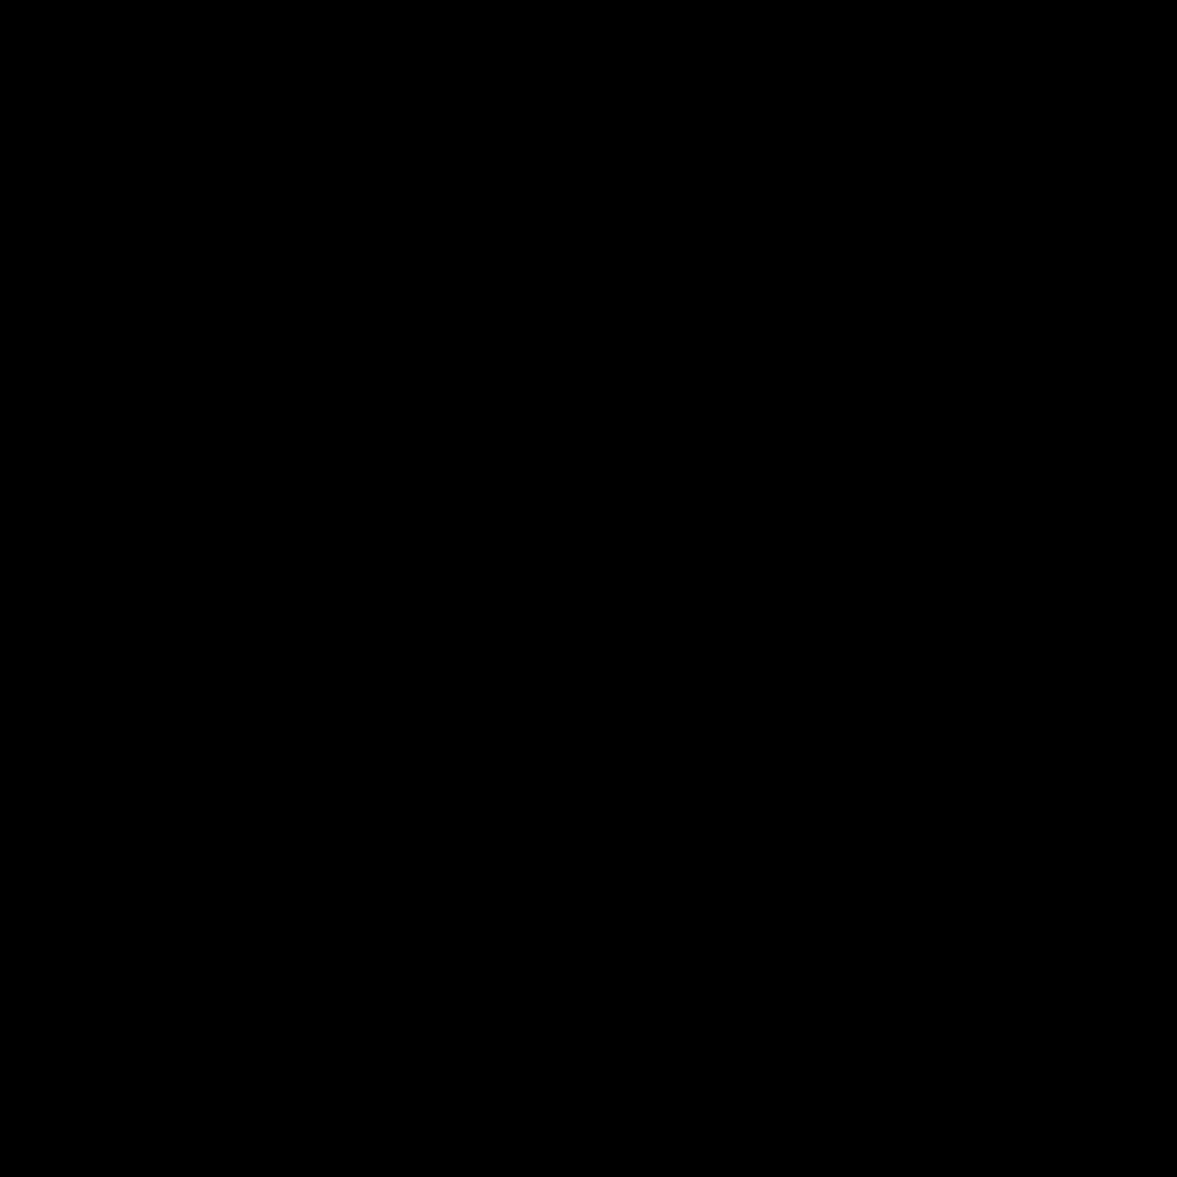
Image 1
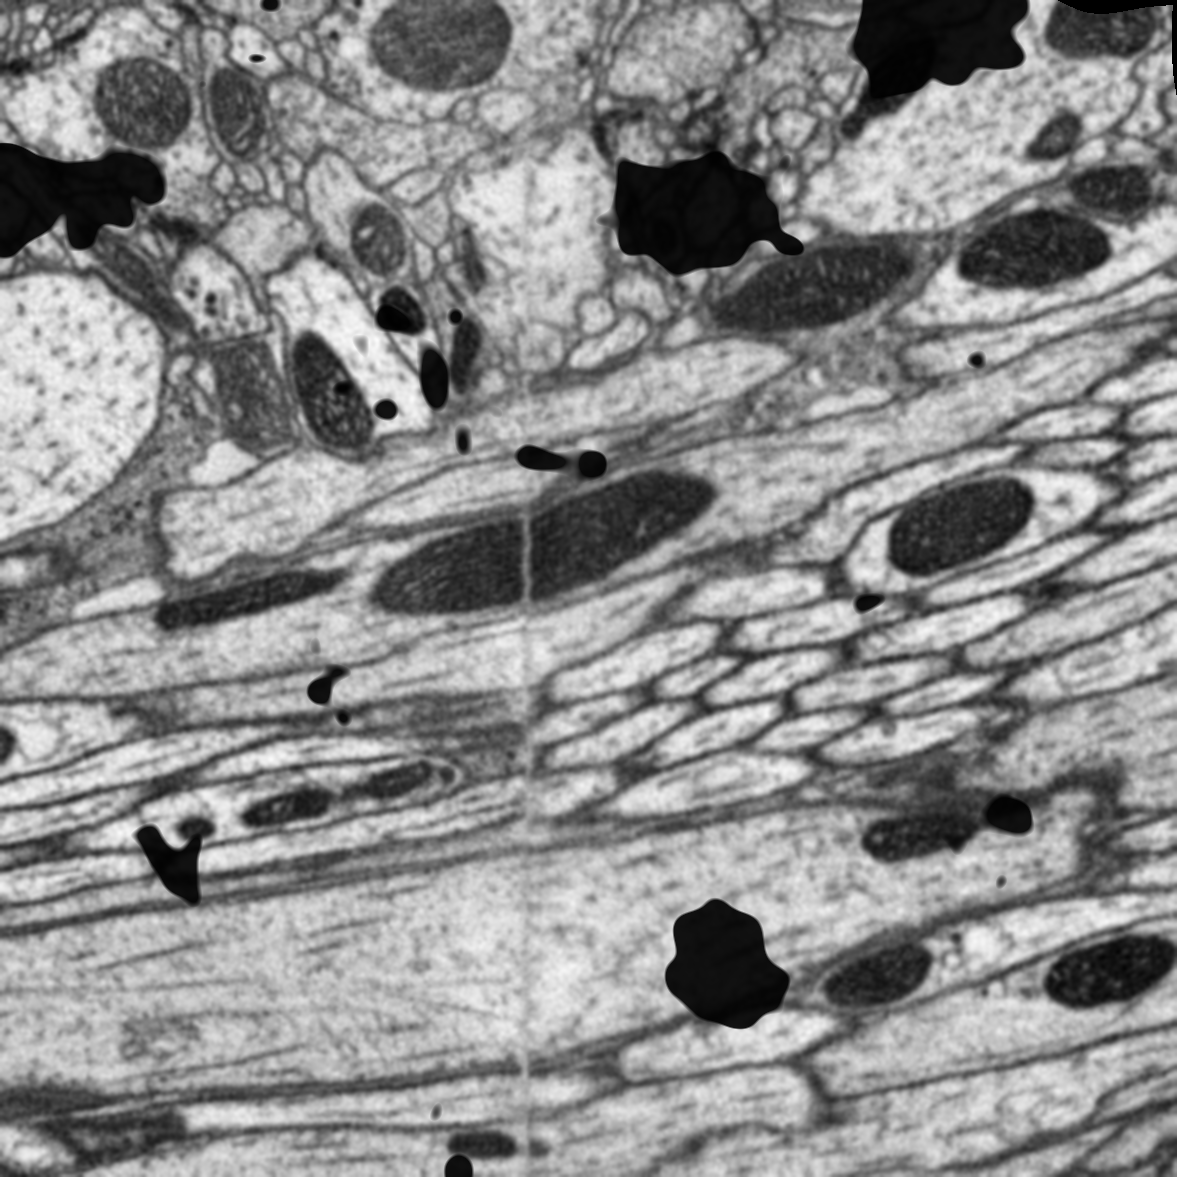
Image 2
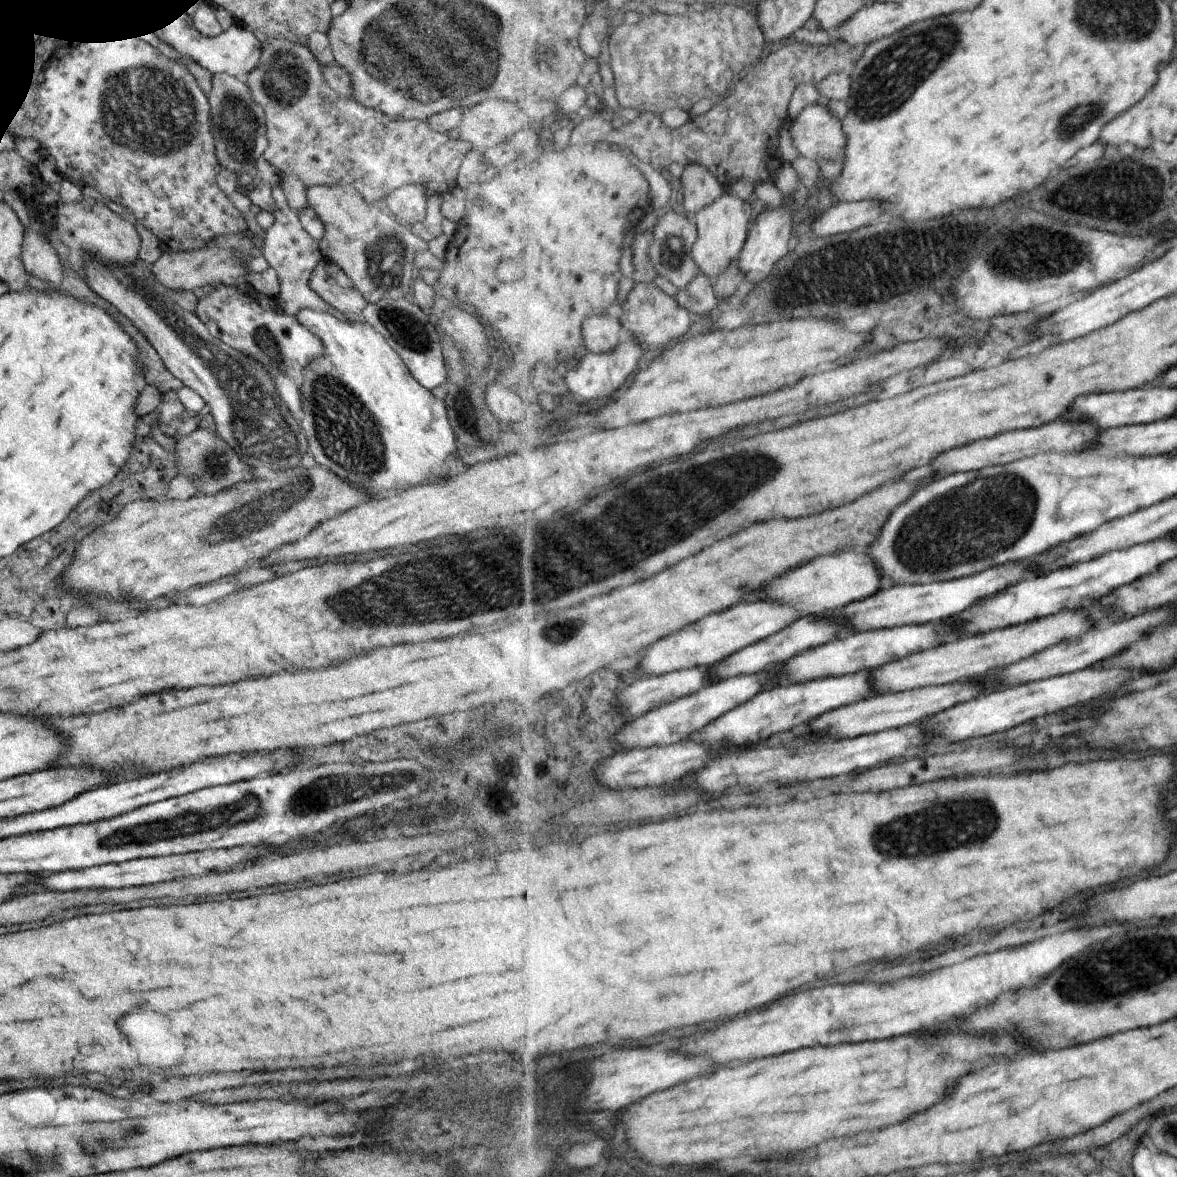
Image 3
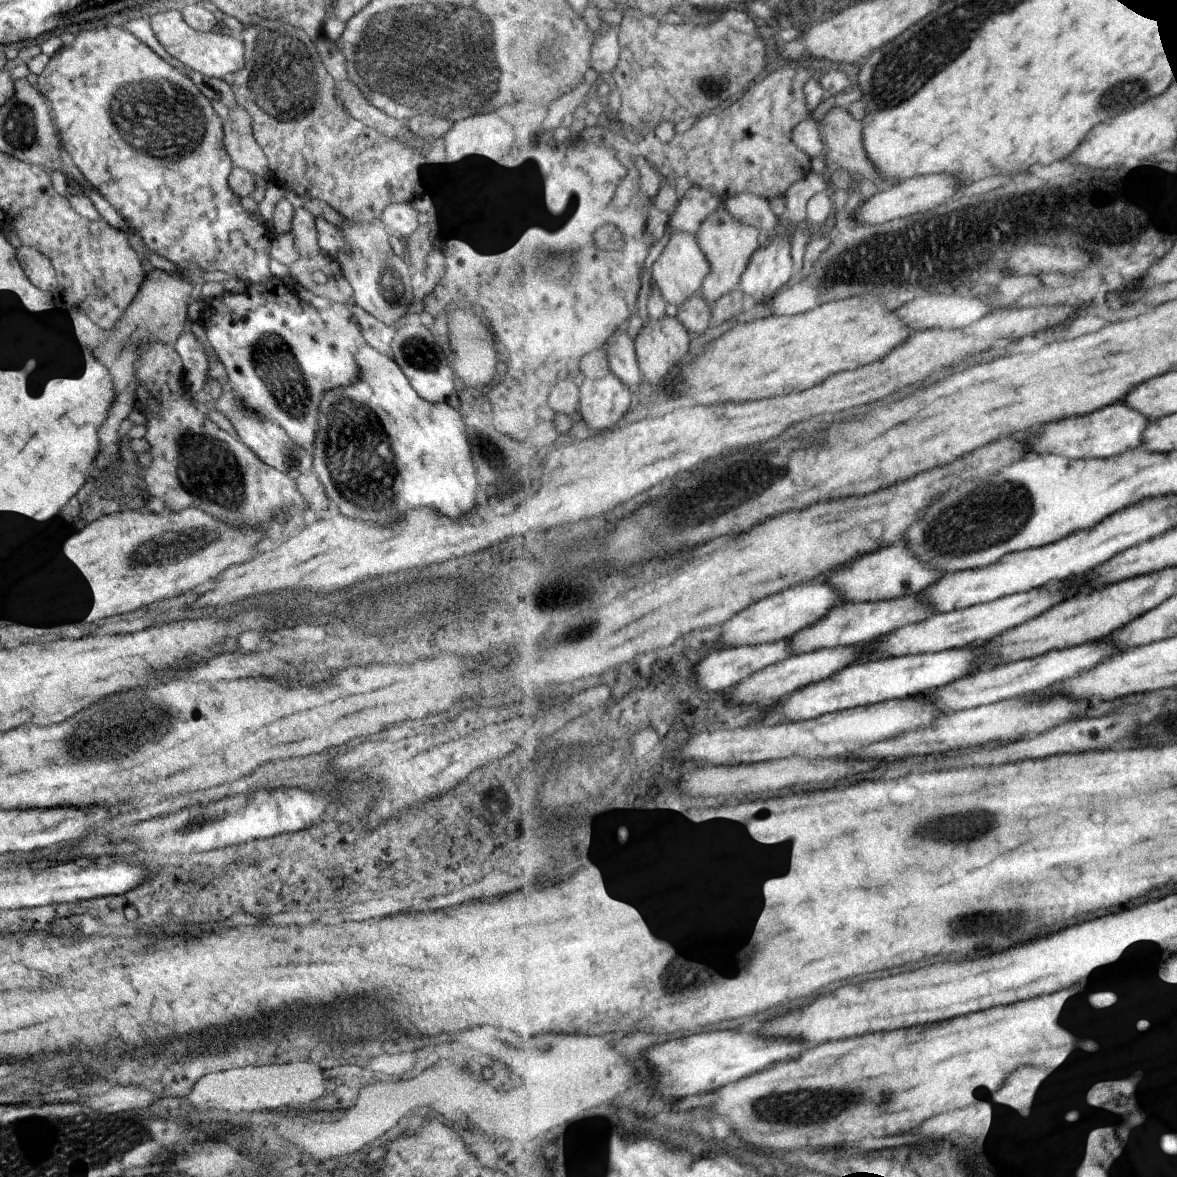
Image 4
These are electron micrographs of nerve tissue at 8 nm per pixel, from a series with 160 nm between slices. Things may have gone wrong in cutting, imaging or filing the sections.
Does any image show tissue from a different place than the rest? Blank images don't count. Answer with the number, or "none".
none

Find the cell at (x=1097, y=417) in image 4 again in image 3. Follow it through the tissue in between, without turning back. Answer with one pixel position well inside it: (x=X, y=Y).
(x=1008, y=448)

